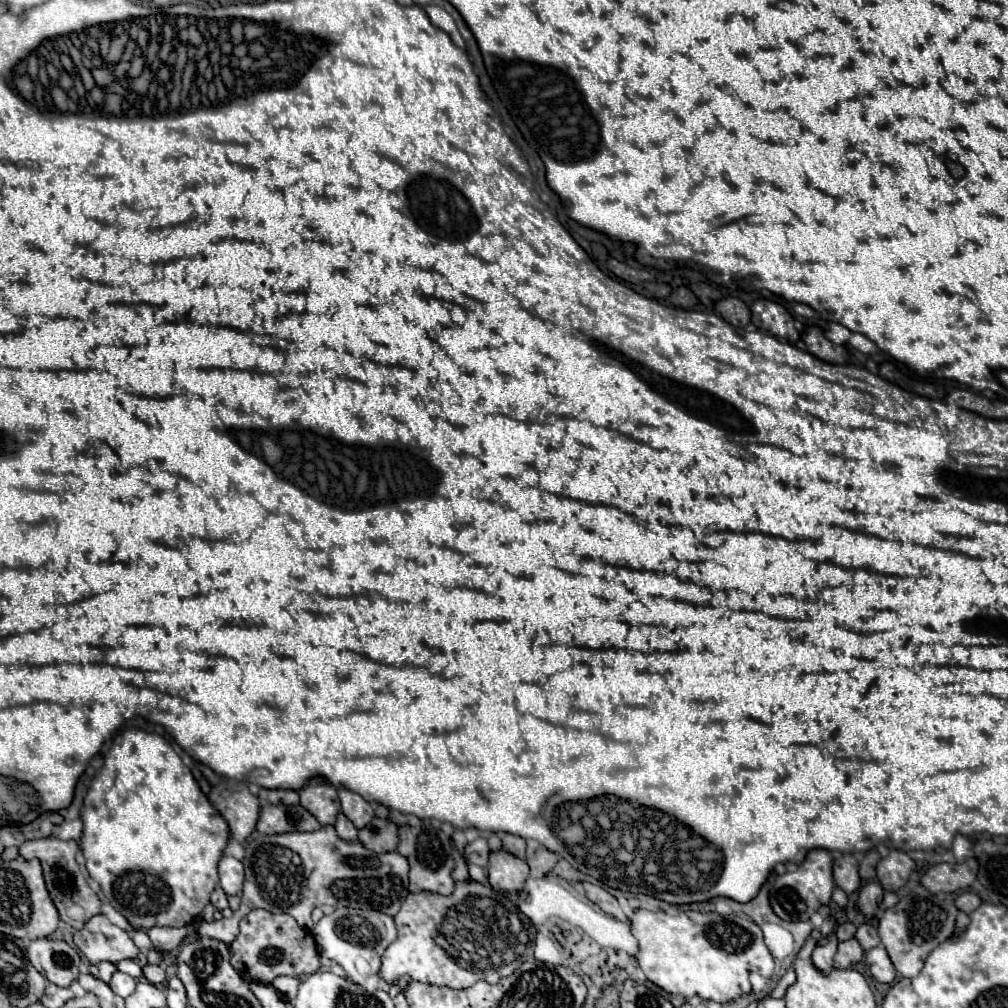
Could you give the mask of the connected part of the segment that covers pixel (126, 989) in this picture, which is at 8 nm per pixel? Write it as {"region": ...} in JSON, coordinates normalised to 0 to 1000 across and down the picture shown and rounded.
{"region":[[[116,963],[116,965],[112,967],[110,975],[108,975],[110,983],[112,983],[114,987],[118,987],[118,989],[130,987],[130,983],[134,983],[134,977],[136,977],[136,971],[132,971],[130,967],[120,965],[120,963]]]}

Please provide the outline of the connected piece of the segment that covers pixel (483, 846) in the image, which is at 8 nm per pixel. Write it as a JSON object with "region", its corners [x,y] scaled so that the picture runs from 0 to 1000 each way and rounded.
{"region":[[[475,830],[473,834],[465,836],[461,840],[461,852],[463,852],[463,856],[471,856],[475,860],[483,860],[485,858],[485,838],[483,838],[483,832]]]}

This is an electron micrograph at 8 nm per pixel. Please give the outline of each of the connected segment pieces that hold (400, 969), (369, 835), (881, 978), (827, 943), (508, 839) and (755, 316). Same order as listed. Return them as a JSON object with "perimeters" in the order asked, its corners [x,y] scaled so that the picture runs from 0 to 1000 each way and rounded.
{"perimeters":[[[[471,874],[453,876],[449,888],[445,890],[432,888],[426,884],[406,886],[404,892],[400,894],[398,904],[392,908],[396,930],[378,947],[378,961],[376,961],[378,971],[384,973],[386,977],[396,977],[400,981],[410,973],[434,979],[459,981],[471,977],[473,973],[493,975],[495,971],[507,967],[523,951],[529,949],[531,918],[517,904],[499,902],[491,890],[493,886],[487,880],[475,878]]],[[[372,811],[362,822],[356,824],[356,834],[360,836],[360,840],[364,840],[372,846],[392,844],[394,836],[396,836],[394,818],[388,816],[386,813]]],[[[874,938],[866,939],[864,943],[860,943],[858,957],[862,959],[866,971],[870,971],[872,975],[886,975],[890,971],[890,963],[888,963],[880,943]]],[[[824,926],[816,936],[813,936],[813,939],[809,939],[807,947],[805,947],[805,953],[809,955],[809,959],[820,967],[820,963],[824,963],[828,957],[826,957],[826,949],[828,949],[828,943],[830,943],[830,930]]],[[[501,826],[501,828],[499,828],[499,842],[501,842],[503,846],[515,850],[515,852],[521,850],[521,834],[519,834],[517,830],[511,830],[511,828]]],[[[749,299],[745,305],[745,318],[751,322],[751,326],[757,326],[765,330],[767,334],[781,336],[783,340],[789,340],[793,336],[793,330],[787,324],[785,311],[767,299]]]]}

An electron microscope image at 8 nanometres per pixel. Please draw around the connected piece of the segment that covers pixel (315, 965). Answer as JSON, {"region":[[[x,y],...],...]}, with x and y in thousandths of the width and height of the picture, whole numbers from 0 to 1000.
{"region":[[[249,902],[237,916],[237,928],[227,938],[229,957],[247,973],[269,975],[277,967],[309,967],[318,961],[316,943],[311,928],[297,920],[289,908],[273,908],[261,902]]]}

